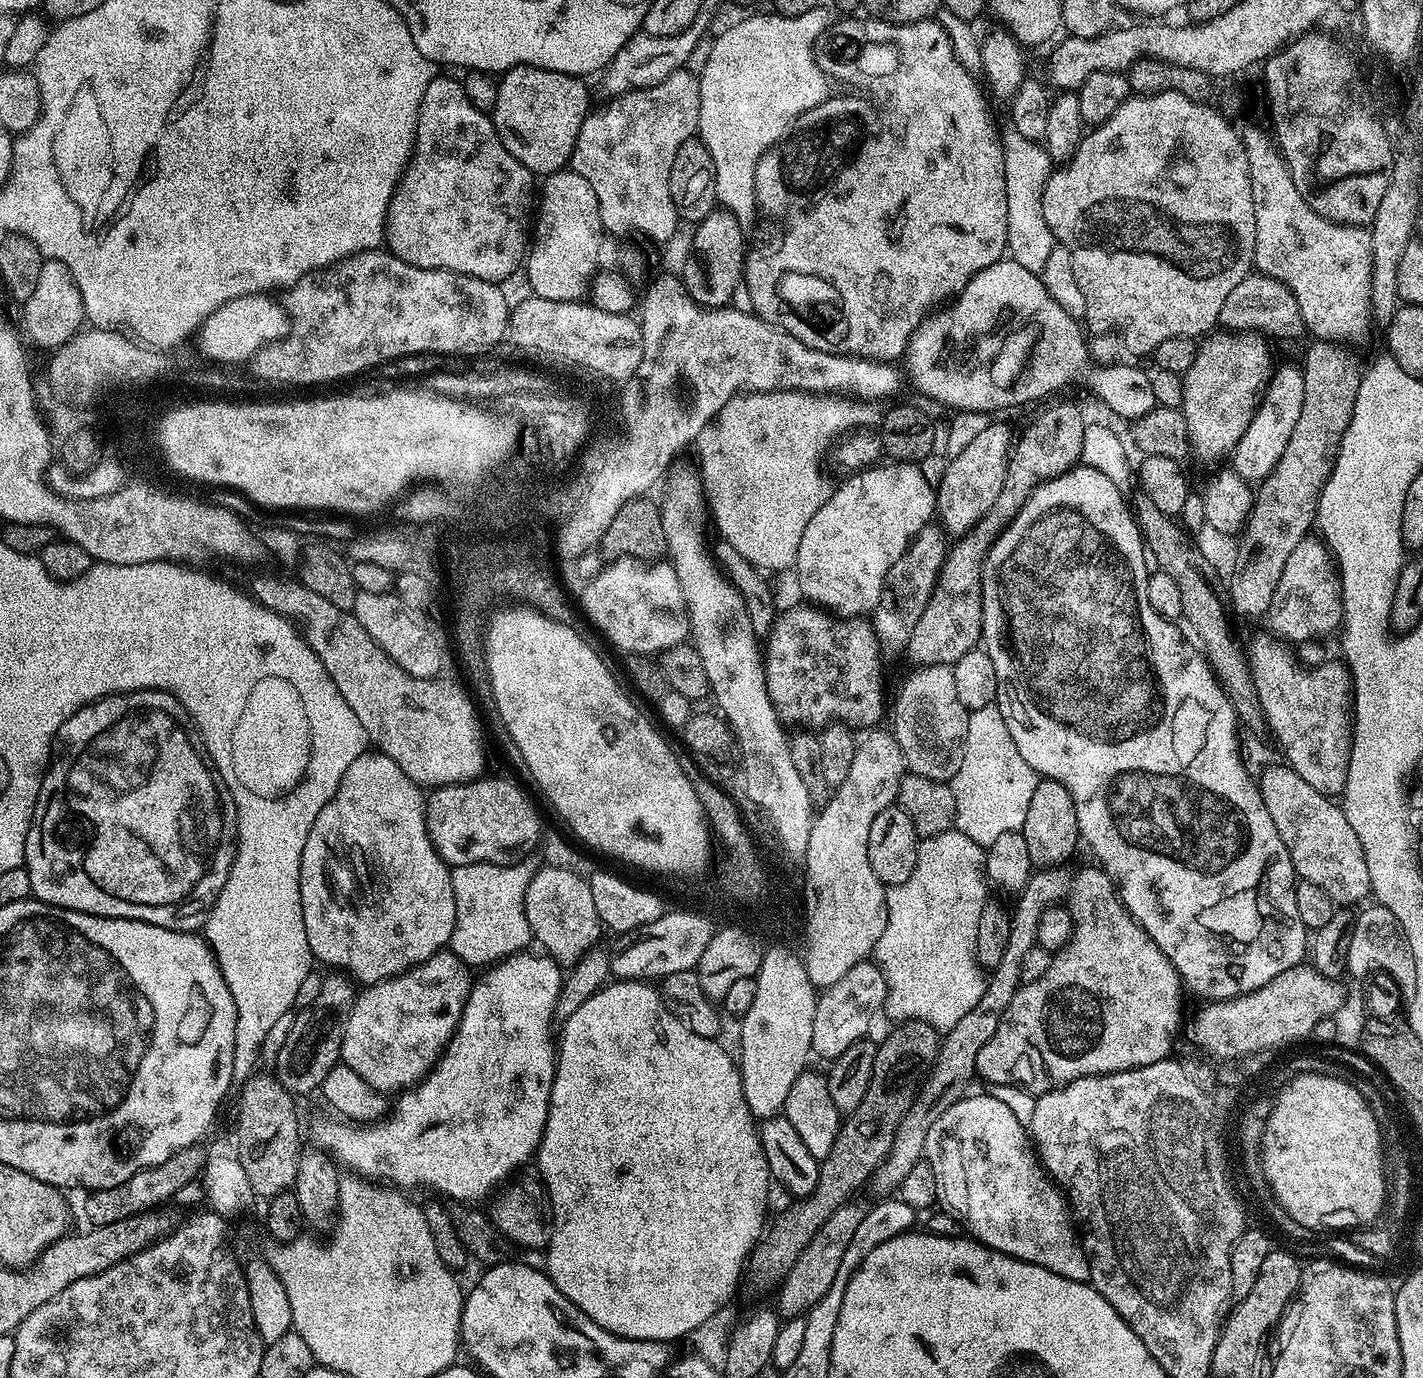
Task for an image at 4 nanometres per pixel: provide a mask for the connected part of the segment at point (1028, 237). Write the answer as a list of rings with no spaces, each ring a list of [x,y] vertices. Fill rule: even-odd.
[[[1011,130],[1002,136],[1004,145],[1004,177],[1006,178],[1006,218],[1008,219],[1008,247],[1007,255],[1018,266],[1026,266],[1026,270],[1039,274],[1042,266],[1046,266],[1046,258],[1054,247],[1054,237],[1050,226],[1046,226],[1046,218],[1042,218],[1042,190],[1046,186],[1048,177],[1054,171],[1052,160],[1046,154],[1043,143],[1024,137]]]

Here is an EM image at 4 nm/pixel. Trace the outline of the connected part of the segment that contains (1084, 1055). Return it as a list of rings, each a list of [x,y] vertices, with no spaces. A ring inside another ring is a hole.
[[[1099,866],[1082,869],[1070,880],[1066,907],[1072,915],[1072,936],[1067,946],[1053,955],[1042,978],[1021,984],[1000,1016],[994,1038],[978,1054],[979,1079],[988,1080],[989,1085],[1012,1084],[1038,1097],[1083,1076],[1105,1076],[1125,1068],[1150,1066],[1173,1055],[1172,1047],[1180,1032],[1180,975],[1170,958],[1158,950],[1144,927],[1128,913],[1112,877]]]

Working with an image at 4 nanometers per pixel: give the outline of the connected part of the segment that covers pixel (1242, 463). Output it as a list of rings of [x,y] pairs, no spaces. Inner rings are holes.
[[[1292,364],[1280,365],[1273,371],[1271,382],[1261,400],[1254,418],[1246,426],[1245,434],[1239,439],[1230,457],[1231,471],[1237,472],[1243,480],[1259,482],[1265,480],[1278,466],[1278,460],[1285,453],[1286,445],[1294,431],[1304,401],[1304,378],[1299,367]]]

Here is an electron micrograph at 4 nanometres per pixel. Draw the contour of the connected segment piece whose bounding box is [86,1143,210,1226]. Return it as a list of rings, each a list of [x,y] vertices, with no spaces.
[[[203,1143],[192,1144],[172,1155],[166,1162],[158,1167],[150,1167],[146,1171],[128,1179],[116,1187],[95,1189],[91,1191],[86,1202],[86,1214],[91,1225],[110,1225],[112,1222],[121,1221],[122,1218],[130,1217],[134,1213],[148,1211],[151,1208],[159,1207],[167,1203],[173,1196],[190,1181],[197,1179],[203,1168],[208,1163],[210,1155]]]

